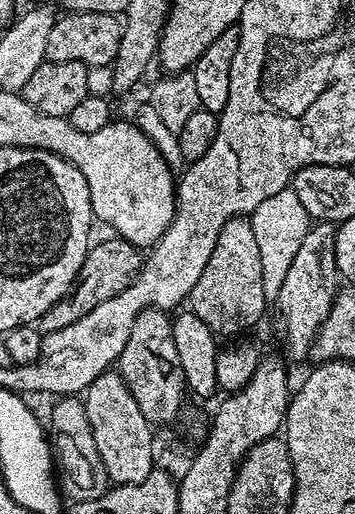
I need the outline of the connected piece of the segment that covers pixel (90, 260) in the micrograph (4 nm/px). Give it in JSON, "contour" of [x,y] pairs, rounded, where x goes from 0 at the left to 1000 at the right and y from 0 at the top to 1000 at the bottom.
{"contour":[[[335,461],[315,463],[254,479],[248,494],[239,496],[237,514],[228,518],[225,547],[214,558],[104,623],[99,634],[118,654],[186,638],[189,632],[200,632],[200,621],[217,625],[217,613],[234,605],[234,593],[273,593],[290,584],[307,584],[313,576],[330,576],[377,547],[403,516],[394,486]]]}

